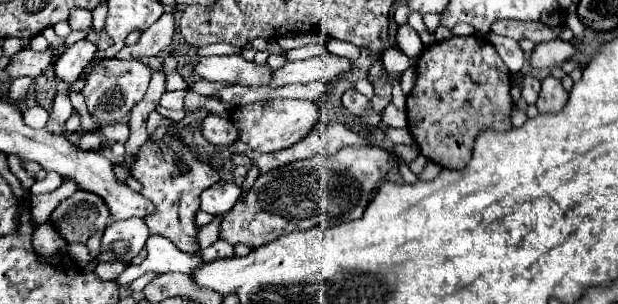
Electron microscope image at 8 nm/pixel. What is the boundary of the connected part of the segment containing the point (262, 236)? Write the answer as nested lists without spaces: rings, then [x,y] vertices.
[[[344,147],[332,157],[304,159],[266,175],[260,175],[220,225],[220,239],[236,245],[246,243],[252,249],[266,245],[286,233],[310,229],[320,223],[340,225],[344,221],[360,219],[374,185],[392,169],[392,163],[402,163],[382,147]]]

